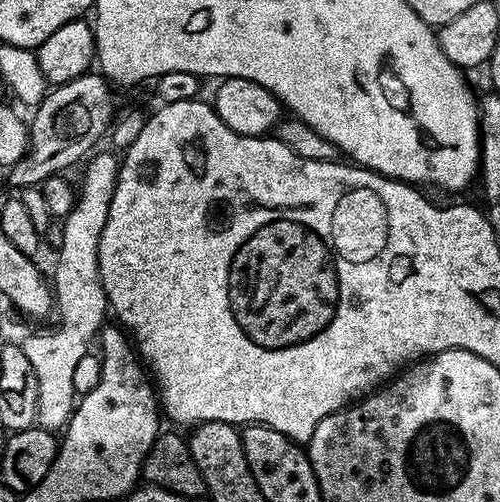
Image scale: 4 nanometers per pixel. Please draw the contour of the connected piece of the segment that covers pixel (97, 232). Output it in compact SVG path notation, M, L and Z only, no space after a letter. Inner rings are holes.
M116 153L96 154L84 163L86 166L81 174L81 190L79 186L71 212L64 215L61 251L57 254L61 263L57 266L57 275L51 278L55 287L55 306L58 311L61 309L65 313L65 324L50 334L29 334L19 342L23 356L31 360L31 368L37 373L37 421L40 429L50 432L64 431L69 425L69 417L74 412L75 399L78 397L73 379L75 364L79 364L79 360L83 360L83 356L90 353L89 341L102 329L106 321L105 314L107 315L97 249L99 236L103 236L103 224L107 224L111 196L115 196L115 184L121 171L121 163Z

